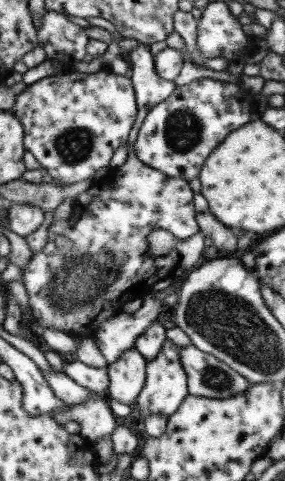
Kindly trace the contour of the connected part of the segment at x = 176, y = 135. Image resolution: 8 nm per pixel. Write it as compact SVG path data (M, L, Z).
M211 78L197 79L178 86L166 100L146 116L136 146L137 156L149 166L173 178L200 178L205 160L237 128L262 118L257 111L257 94L245 91L239 83Z

